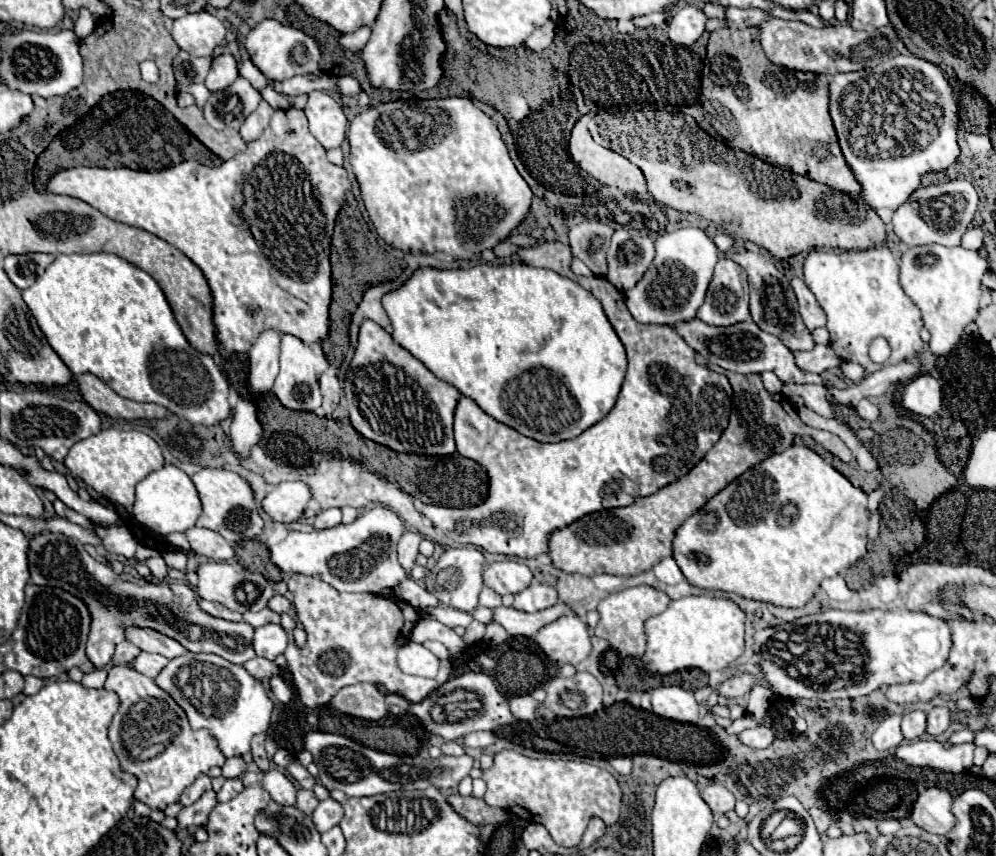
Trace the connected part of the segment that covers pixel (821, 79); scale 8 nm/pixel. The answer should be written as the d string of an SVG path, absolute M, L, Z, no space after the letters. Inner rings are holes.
M757 26L745 28L743 42L737 44L735 36L729 36L727 30L711 32L707 46L711 72L703 72L701 102L685 106L683 112L691 114L705 132L733 148L745 150L761 160L769 158L769 164L789 168L795 174L807 176L835 190L855 194L859 184L843 160L833 122L827 112L829 76L791 72L771 64L771 60L763 56L759 40L755 40L757 34ZM699 118L707 118L711 124L707 126L707 120Z

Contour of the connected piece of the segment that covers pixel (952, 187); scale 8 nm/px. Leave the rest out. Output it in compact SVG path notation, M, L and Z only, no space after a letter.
M951 180L937 186L927 186L915 190L905 204L901 204L893 214L893 232L907 246L919 244L943 244L943 246L959 246L961 236L973 220L977 210L977 194L973 184L967 180Z

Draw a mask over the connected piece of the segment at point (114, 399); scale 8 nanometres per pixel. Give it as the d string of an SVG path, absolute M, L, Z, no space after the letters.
M79 374L79 376L73 376L73 380L79 384L79 392L89 406L93 406L97 412L103 412L115 420L117 418L123 418L123 420L147 418L147 420L151 420L151 418L167 416L167 410L163 406L123 398L93 374Z

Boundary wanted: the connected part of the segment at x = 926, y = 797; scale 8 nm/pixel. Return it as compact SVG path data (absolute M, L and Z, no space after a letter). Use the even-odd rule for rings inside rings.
M921 788L917 800L911 806L909 820L931 834L945 836L951 832L951 828L955 828L955 814L951 812L951 804L953 796L947 788Z

